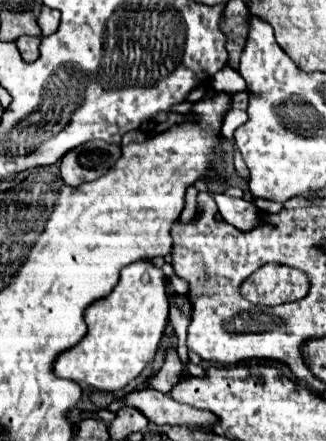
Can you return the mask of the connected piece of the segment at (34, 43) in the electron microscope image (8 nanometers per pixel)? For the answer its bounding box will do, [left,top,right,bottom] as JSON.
[16,36,40,62]

